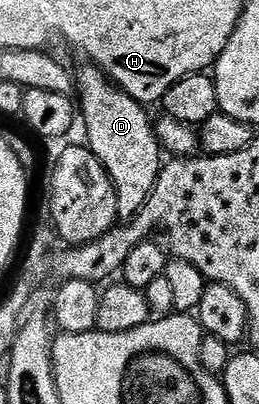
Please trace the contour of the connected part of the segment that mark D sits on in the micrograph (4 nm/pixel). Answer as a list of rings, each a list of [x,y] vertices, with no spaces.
[[[83,63],[83,66],[74,74],[75,87],[77,90],[77,109],[81,114],[81,125],[87,128],[85,144],[91,150],[91,154],[105,167],[109,179],[115,188],[117,195],[117,211],[119,221],[126,223],[132,217],[136,217],[143,210],[153,187],[159,178],[161,160],[161,146],[157,136],[156,126],[153,121],[147,118],[148,110],[133,100],[123,89],[119,88],[103,70],[90,63]]]

